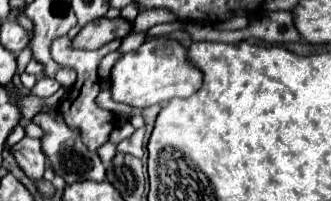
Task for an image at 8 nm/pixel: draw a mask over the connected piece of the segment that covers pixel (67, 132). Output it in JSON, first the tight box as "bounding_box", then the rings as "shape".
{"bounding_box":[32,111,106,185],"shape":[[[58,111],[40,113],[32,121],[44,131],[40,141],[42,141],[42,151],[46,155],[48,163],[52,165],[54,173],[60,175],[68,185],[76,183],[76,181],[86,181],[86,179],[90,179],[90,181],[104,181],[106,169],[104,169],[100,157],[96,153],[88,151],[88,147],[82,143],[80,133],[76,129],[68,129],[66,121],[62,119],[62,115]]]}

